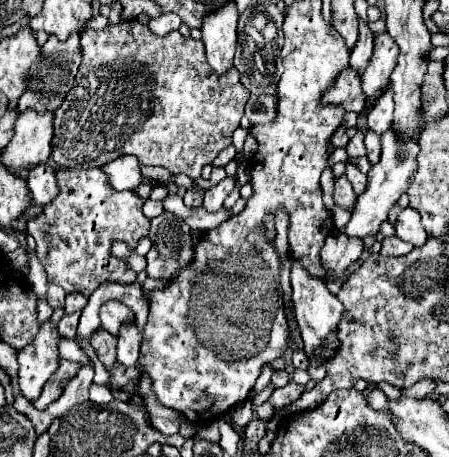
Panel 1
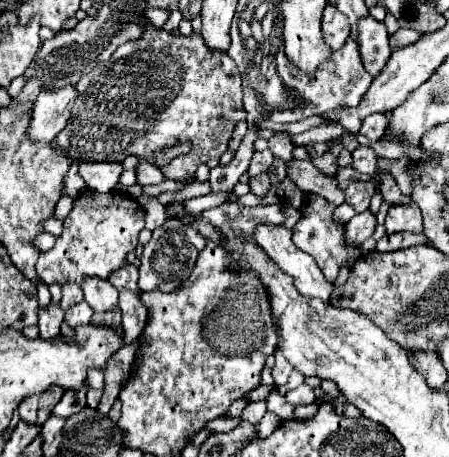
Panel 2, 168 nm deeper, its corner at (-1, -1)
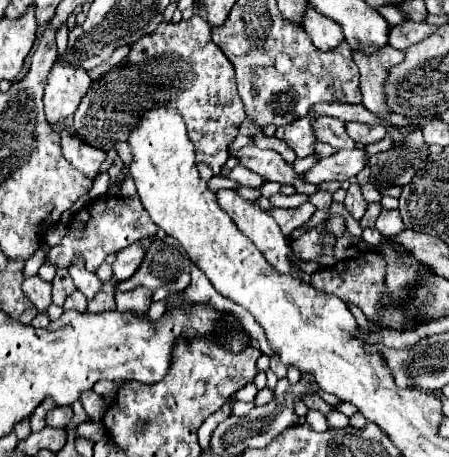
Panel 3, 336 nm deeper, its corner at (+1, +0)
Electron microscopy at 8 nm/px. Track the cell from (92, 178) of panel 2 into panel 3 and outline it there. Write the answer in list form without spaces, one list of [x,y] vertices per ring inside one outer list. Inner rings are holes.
[[[62,132],[62,154],[76,170],[80,170],[90,180],[96,180],[100,176],[100,168],[106,160],[106,152],[84,144],[70,132]]]

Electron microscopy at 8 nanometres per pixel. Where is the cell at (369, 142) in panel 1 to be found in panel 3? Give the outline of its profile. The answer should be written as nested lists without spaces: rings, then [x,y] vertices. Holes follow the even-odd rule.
[[[362,148],[338,150],[332,156],[318,160],[316,166],[310,168],[304,176],[306,176],[306,182],[312,182],[312,184],[320,184],[320,182],[328,182],[328,180],[344,182],[344,180],[356,176],[360,170],[364,170],[366,162],[368,162],[368,158]]]

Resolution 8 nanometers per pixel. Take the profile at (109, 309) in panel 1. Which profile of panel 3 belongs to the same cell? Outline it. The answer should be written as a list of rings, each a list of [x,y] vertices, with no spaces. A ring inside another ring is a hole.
[[[74,260],[74,264],[68,268],[68,272],[70,272],[76,288],[78,288],[88,300],[94,300],[94,296],[96,296],[96,294],[100,292],[100,288],[102,288],[100,278],[98,278],[96,274],[92,274],[92,272],[86,272],[82,260]]]

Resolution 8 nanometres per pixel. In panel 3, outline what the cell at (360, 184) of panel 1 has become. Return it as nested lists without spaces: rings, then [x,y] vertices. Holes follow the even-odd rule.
[[[350,184],[348,196],[346,196],[346,200],[344,200],[344,206],[346,206],[346,210],[354,216],[354,220],[360,220],[360,218],[364,216],[368,202],[364,200],[364,196],[362,196],[362,192],[360,192],[360,184]]]

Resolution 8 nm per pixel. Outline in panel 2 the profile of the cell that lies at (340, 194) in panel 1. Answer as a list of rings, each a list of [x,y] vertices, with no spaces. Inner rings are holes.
[[[292,159],[292,165],[286,165],[286,173],[302,193],[316,193],[334,205],[344,203],[344,193],[338,189],[338,181],[320,173],[312,161]]]

